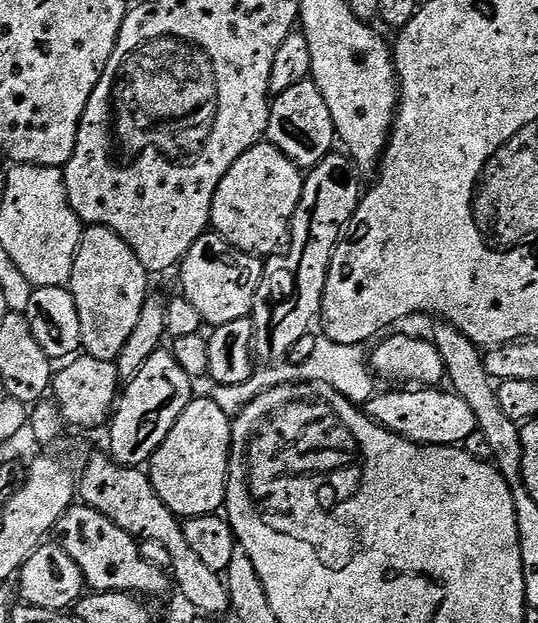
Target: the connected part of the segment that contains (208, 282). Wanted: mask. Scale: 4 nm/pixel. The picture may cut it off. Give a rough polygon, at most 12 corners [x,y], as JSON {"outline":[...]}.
{"outline":[[206,233],[179,264],[202,324],[252,316],[258,256]]}

